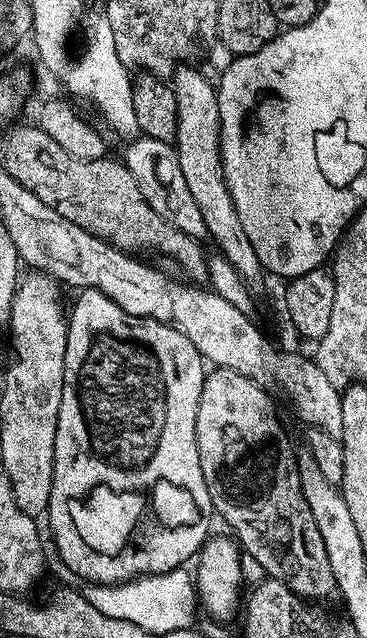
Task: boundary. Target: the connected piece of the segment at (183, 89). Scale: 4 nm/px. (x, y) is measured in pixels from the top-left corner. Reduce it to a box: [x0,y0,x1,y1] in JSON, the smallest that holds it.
[171,66,262,278]

